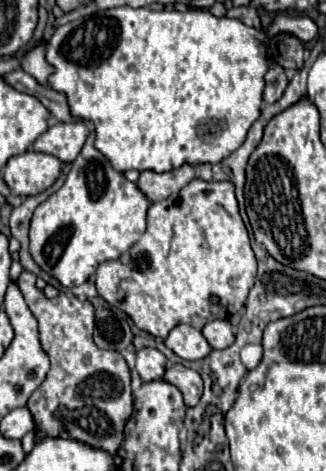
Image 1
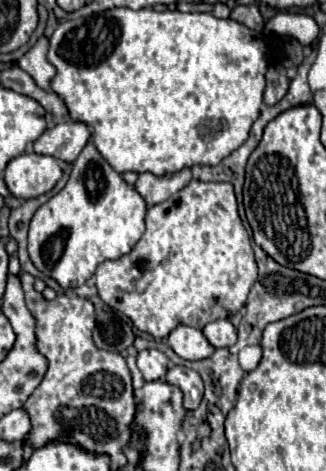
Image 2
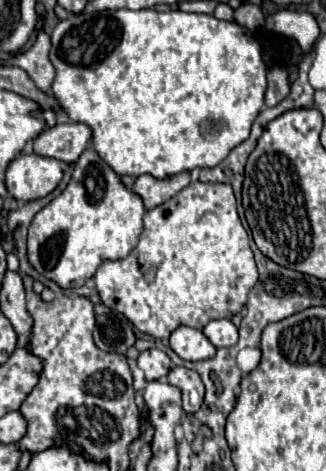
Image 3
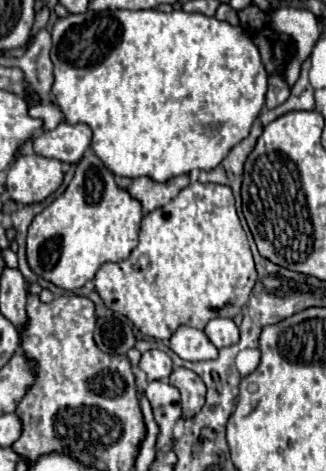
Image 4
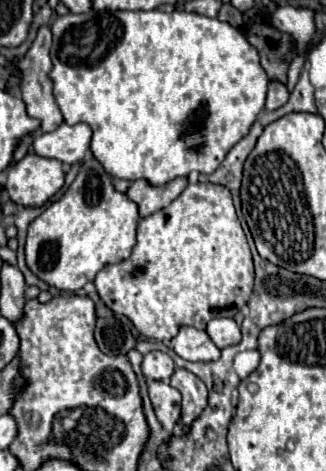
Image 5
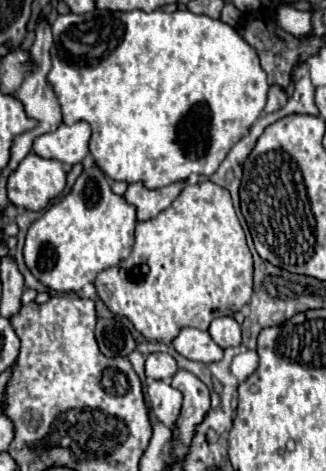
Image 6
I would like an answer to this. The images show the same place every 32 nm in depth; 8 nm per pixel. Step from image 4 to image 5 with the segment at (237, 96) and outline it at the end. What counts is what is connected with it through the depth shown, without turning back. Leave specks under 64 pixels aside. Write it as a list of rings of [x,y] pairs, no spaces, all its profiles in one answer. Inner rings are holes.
[[[90,10],[86,14],[66,14],[58,16],[52,24],[52,36],[54,44],[50,50],[52,56],[52,72],[50,80],[54,84],[54,96],[56,102],[64,114],[66,124],[78,124],[86,122],[92,128],[92,142],[90,150],[94,158],[104,166],[104,170],[112,178],[120,180],[146,180],[150,186],[166,186],[168,182],[176,178],[186,178],[190,172],[200,172],[200,174],[212,174],[220,162],[226,158],[230,148],[240,142],[258,114],[264,110],[266,102],[266,90],[268,90],[268,78],[264,68],[260,66],[260,58],[254,46],[248,44],[246,36],[232,28],[226,22],[220,22],[216,18],[208,18],[202,14],[192,14],[192,12],[178,12],[174,10],[172,14],[166,14],[162,10],[150,10],[150,12],[96,12]]]

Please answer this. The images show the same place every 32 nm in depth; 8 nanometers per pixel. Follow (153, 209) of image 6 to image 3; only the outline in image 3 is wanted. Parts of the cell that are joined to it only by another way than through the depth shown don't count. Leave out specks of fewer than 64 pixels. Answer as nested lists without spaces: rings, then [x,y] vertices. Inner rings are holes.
[[[182,172],[180,176],[172,176],[168,180],[152,180],[152,176],[138,176],[132,186],[132,192],[142,198],[146,210],[152,210],[152,208],[168,202],[188,184],[190,184],[188,172]]]

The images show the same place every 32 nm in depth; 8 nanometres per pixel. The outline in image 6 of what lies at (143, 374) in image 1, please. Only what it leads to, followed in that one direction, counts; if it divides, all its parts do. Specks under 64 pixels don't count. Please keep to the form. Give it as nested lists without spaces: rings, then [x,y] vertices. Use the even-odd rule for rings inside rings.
[[[148,354],[146,356],[146,376],[154,380],[170,380],[178,372],[178,364],[170,354]]]

